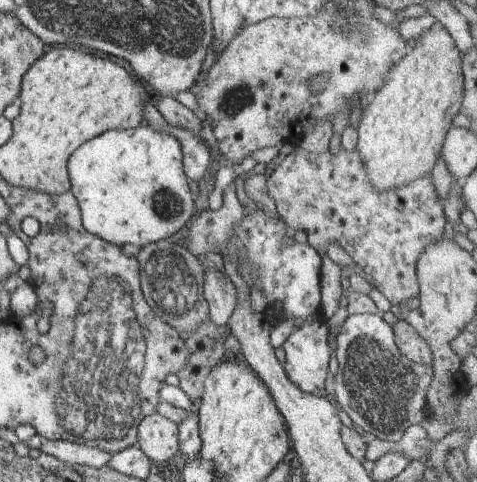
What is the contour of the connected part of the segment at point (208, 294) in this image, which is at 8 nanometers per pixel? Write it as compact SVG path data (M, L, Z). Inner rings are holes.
M204 267L204 297L209 305L209 317L219 327L227 324L237 306L237 290L227 276Z

